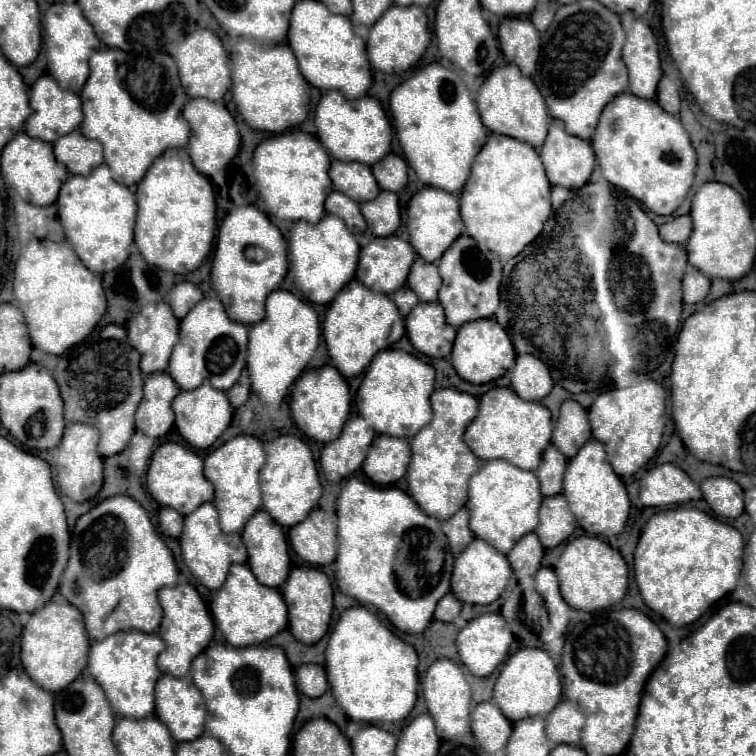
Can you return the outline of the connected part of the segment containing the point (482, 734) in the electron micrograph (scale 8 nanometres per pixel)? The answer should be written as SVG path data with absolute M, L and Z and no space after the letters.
M480 702L472 708L470 720L474 738L482 750L494 754L506 746L512 722L498 710L498 706L494 706L492 702Z

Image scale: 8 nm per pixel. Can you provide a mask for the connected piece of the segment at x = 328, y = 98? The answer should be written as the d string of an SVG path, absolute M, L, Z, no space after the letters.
M328 90L316 106L314 124L316 124L322 146L326 146L328 154L336 160L362 162L372 166L374 162L382 160L391 151L393 126L391 122L388 122L378 100L370 96L348 102L338 90Z

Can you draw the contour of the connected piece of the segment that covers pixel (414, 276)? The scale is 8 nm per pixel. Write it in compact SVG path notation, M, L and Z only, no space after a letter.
M416 258L414 266L408 274L408 286L418 294L422 302L434 302L438 296L438 290L442 286L442 278L438 274L438 266L424 262L422 258Z

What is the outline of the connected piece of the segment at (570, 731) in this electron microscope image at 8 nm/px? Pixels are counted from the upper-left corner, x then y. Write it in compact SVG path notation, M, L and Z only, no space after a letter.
M562 700L548 716L546 716L546 736L552 744L580 744L580 732L584 726L584 712L578 704L570 700Z

